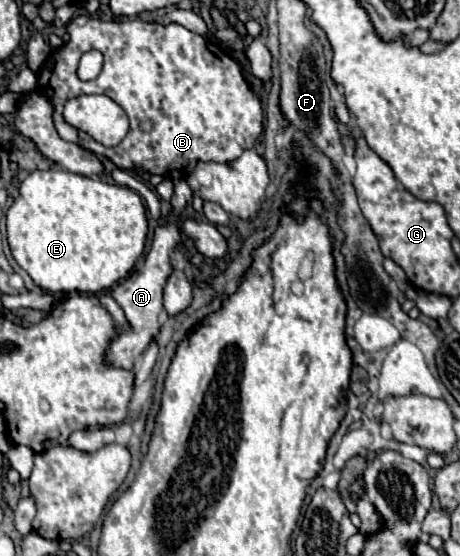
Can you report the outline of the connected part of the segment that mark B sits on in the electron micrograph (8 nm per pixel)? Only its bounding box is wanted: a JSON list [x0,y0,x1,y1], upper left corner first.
[38,16,262,180]

